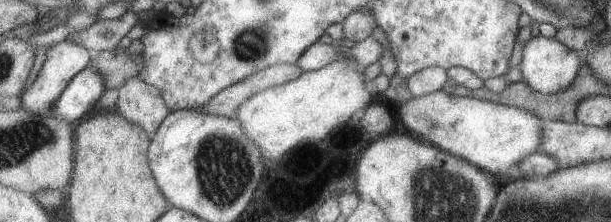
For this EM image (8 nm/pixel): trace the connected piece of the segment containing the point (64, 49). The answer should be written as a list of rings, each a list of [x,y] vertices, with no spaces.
[[[56,42],[50,49],[40,55],[39,73],[18,95],[21,107],[26,111],[40,117],[53,116],[51,106],[58,99],[62,90],[68,85],[71,77],[74,77],[84,67],[90,65],[88,51],[80,44],[72,42]]]

